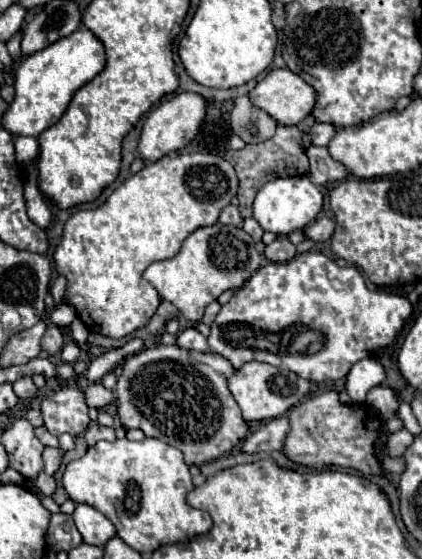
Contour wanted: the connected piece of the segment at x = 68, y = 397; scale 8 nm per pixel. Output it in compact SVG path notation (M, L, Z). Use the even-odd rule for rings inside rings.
M63 387L51 395L47 395L41 401L41 413L43 421L49 433L61 435L69 433L73 437L85 433L89 425L89 415L87 415L87 403L83 397L81 389L71 389Z

